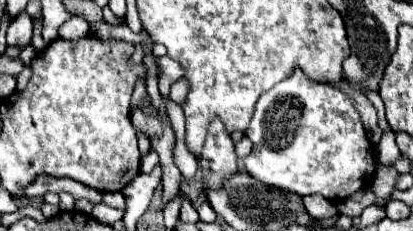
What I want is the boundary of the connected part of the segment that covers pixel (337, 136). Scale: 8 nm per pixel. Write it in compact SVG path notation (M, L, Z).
M295 72L291 78L285 78L283 82L275 84L257 100L245 136L253 142L253 150L249 156L241 160L241 166L249 174L253 174L253 178L257 178L259 182L295 192L299 196L323 194L327 200L335 200L335 198L345 200L357 190L369 186L375 174L375 164L377 164L375 150L367 140L367 134L351 100L341 90L329 84L315 82L307 78L303 72Z

